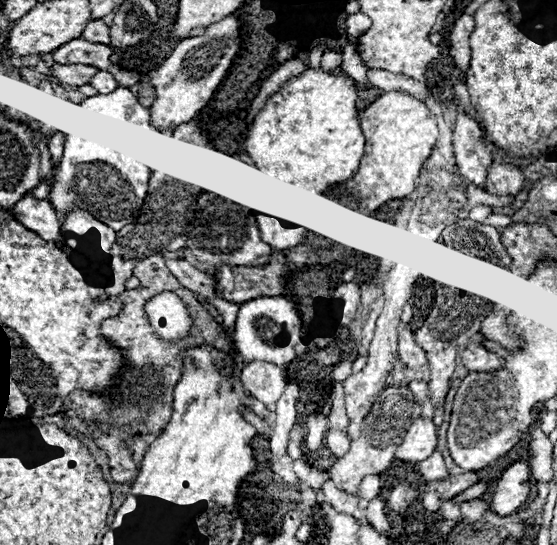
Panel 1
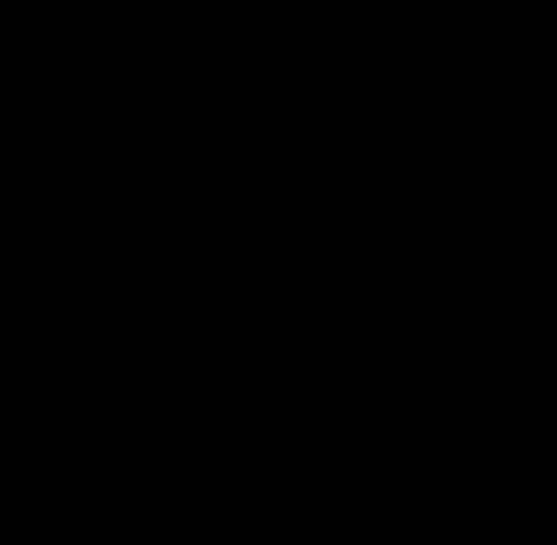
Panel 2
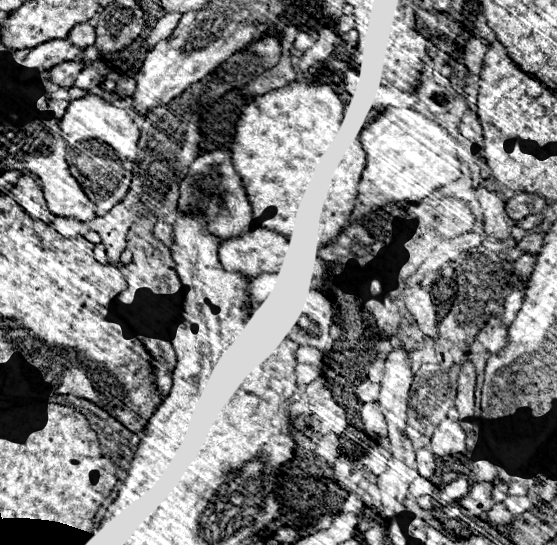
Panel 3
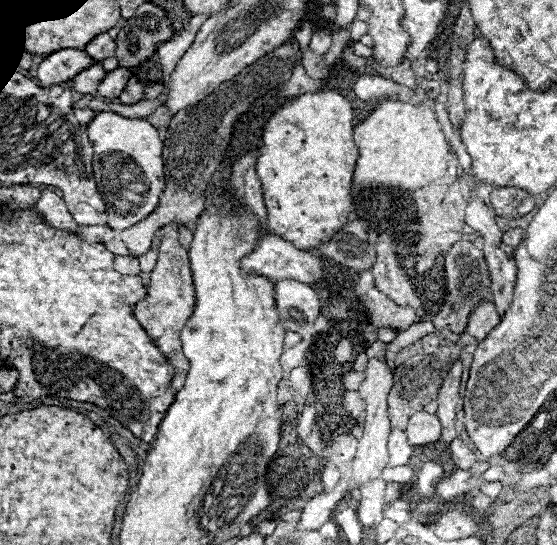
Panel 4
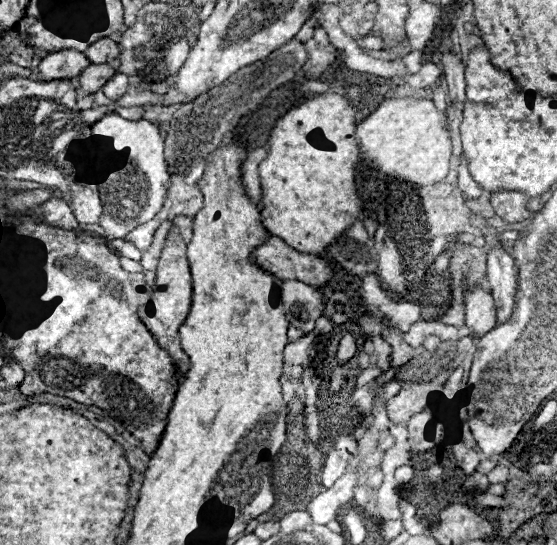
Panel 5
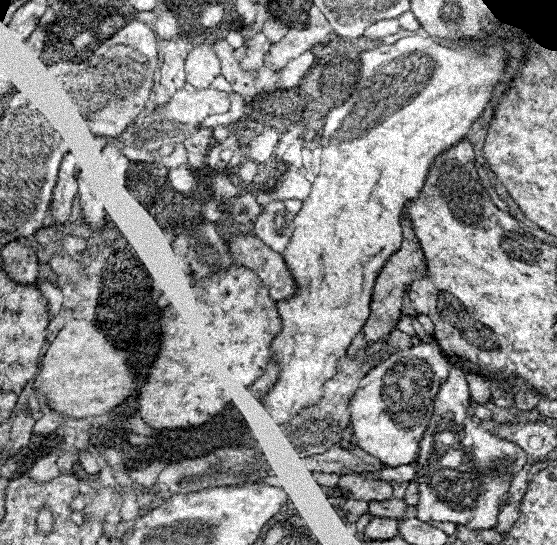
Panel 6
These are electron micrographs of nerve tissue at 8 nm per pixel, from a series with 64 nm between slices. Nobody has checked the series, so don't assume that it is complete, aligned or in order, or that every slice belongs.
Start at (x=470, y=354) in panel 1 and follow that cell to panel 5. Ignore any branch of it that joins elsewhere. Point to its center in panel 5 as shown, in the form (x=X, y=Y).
(x=481, y=309)

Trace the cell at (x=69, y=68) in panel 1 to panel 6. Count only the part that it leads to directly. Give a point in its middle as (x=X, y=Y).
(x=393, y=508)

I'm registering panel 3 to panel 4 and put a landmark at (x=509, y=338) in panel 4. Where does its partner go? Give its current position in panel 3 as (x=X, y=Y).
(x=519, y=343)

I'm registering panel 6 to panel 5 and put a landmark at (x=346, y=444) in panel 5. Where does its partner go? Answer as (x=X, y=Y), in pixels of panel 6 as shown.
(x=279, y=84)

